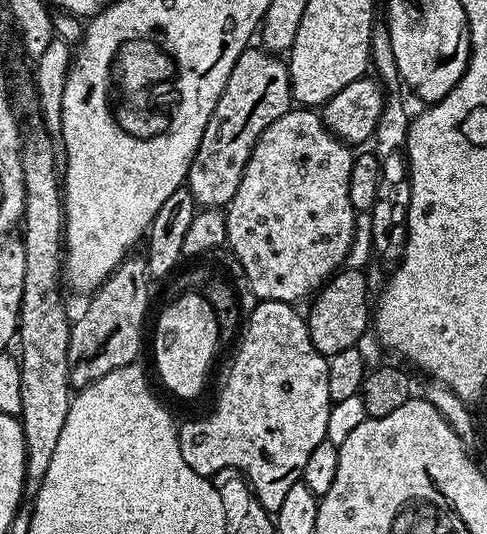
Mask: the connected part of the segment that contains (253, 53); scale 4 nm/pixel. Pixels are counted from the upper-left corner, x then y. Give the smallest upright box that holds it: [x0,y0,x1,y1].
[186,45,293,208]

